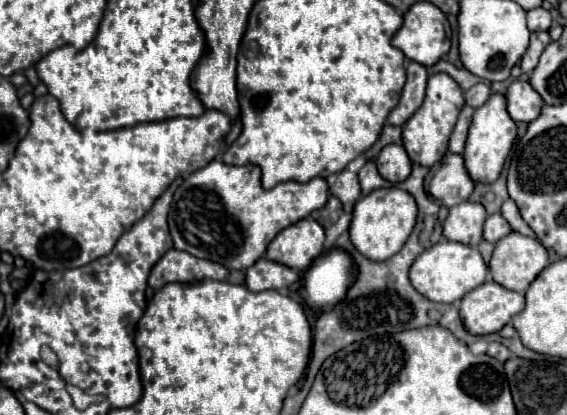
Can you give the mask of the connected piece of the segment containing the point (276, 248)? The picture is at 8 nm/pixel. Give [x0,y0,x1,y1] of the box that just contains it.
[266,218,324,270]

